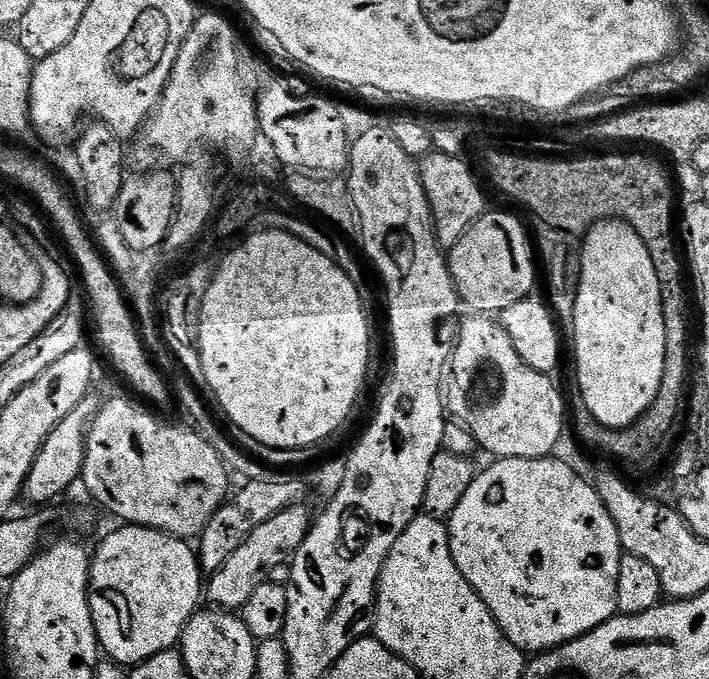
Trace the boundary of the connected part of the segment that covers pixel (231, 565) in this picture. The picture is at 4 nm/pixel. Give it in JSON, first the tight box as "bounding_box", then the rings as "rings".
{"bounding_box":[206,507,314,610],"rings":[[[300,507],[287,508],[274,514],[274,518],[262,522],[262,526],[258,526],[258,530],[250,533],[246,542],[242,542],[242,546],[238,546],[238,550],[234,550],[234,554],[226,558],[226,566],[222,566],[207,577],[206,600],[207,603],[208,600],[212,603],[209,605],[220,610],[243,609],[244,603],[250,599],[250,594],[254,594],[258,586],[266,583],[270,570],[274,566],[282,566],[291,561],[302,546],[302,542],[308,537],[308,531],[312,529],[314,523],[313,513],[310,514]]]}

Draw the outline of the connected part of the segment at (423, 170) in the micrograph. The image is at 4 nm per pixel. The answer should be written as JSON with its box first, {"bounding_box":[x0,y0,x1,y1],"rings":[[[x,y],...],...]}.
{"bounding_box":[419,151,486,250],"rings":[[[433,151],[419,161],[420,181],[426,192],[432,211],[432,222],[436,230],[436,241],[441,248],[450,250],[466,234],[466,230],[486,211],[484,192],[474,173],[460,156],[447,156]]]}

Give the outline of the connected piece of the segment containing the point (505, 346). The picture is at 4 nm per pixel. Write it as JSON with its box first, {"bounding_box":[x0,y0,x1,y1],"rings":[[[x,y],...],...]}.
{"bounding_box":[446,314,566,458],"rings":[[[488,314],[466,316],[459,321],[452,359],[446,369],[447,415],[466,426],[477,445],[492,458],[551,457],[564,432],[564,420],[566,424],[564,400],[553,377],[522,362],[499,319]]]}

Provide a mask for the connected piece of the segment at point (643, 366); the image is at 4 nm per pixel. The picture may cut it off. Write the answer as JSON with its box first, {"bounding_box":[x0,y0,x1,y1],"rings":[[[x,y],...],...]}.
{"bounding_box":[570,218,666,428],"rings":[[[615,218],[601,220],[593,224],[583,237],[580,244],[580,281],[576,291],[574,318],[570,322],[570,328],[572,328],[572,344],[576,347],[576,380],[580,383],[578,391],[584,399],[583,404],[590,410],[590,414],[594,414],[596,423],[607,428],[629,428],[638,417],[646,414],[646,410],[658,396],[666,357],[666,324],[662,318],[662,294],[658,274],[654,270],[654,258],[650,258],[650,250],[646,250],[646,242],[642,242],[640,235],[624,220]]]}

